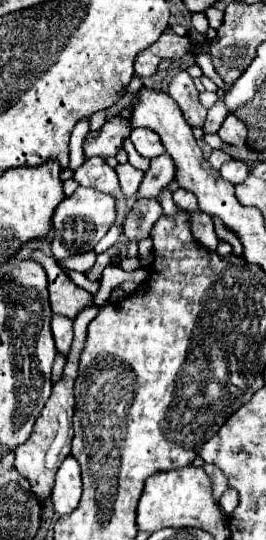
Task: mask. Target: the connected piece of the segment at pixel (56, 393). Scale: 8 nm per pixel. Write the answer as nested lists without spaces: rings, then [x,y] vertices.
[[[88,305],[84,307],[76,319],[74,319],[74,341],[72,341],[72,347],[66,355],[66,365],[64,365],[64,373],[62,373],[62,379],[58,383],[54,383],[52,387],[52,395],[50,399],[46,401],[42,413],[38,415],[36,423],[34,423],[34,431],[30,435],[30,439],[22,445],[16,447],[16,469],[20,475],[24,475],[30,483],[32,483],[32,489],[36,493],[36,497],[40,501],[44,501],[44,497],[52,491],[52,483],[54,483],[54,475],[60,467],[60,463],[64,461],[64,457],[70,453],[70,441],[72,441],[72,415],[74,415],[74,381],[76,381],[76,375],[78,375],[78,357],[86,345],[86,327],[90,325],[90,321],[98,315],[102,305]]]

